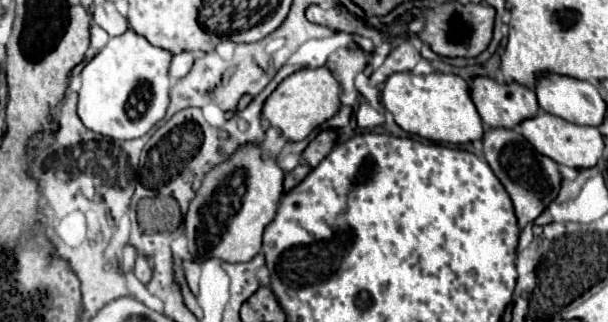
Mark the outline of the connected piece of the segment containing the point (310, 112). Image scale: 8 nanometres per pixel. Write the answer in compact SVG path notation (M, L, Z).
M327 67L301 69L273 91L263 107L263 117L269 119L273 127L279 127L289 141L303 141L311 131L329 121L341 107L341 85Z

